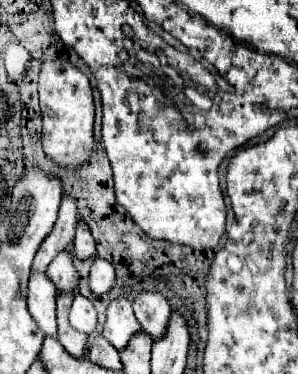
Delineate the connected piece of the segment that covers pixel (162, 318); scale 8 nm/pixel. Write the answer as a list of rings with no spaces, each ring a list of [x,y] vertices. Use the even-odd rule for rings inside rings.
[[[155,290],[141,292],[133,300],[133,310],[135,310],[135,316],[141,322],[143,330],[155,342],[165,336],[165,330],[167,330],[167,324],[171,318],[171,308],[161,292],[155,292]]]

